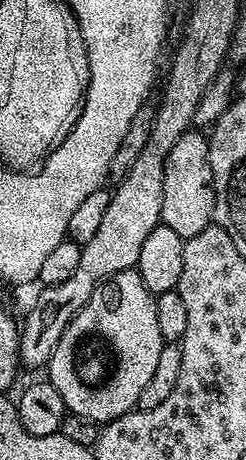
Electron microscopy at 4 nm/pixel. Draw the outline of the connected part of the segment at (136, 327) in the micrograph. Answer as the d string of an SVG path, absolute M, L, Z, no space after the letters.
M134 269L117 273L94 288L94 294L84 307L64 327L56 351L52 351L48 366L48 379L60 391L67 410L73 416L83 417L95 423L115 421L120 415L131 412L140 399L140 391L152 379L156 362L164 344L160 327L156 324L155 294L148 292L140 275Z

